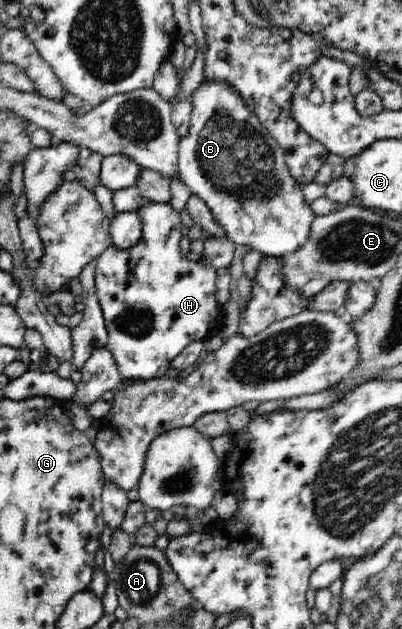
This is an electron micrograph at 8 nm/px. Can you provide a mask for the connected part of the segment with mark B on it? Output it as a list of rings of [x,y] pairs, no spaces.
[[[203,81],[200,87],[191,95],[192,115],[189,128],[186,135],[179,141],[178,150],[178,171],[179,179],[186,184],[192,191],[192,194],[198,195],[200,199],[210,208],[214,219],[217,219],[221,228],[225,231],[225,237],[237,245],[250,245],[254,250],[265,253],[265,255],[280,256],[288,255],[298,251],[298,247],[302,247],[310,235],[310,223],[314,221],[317,215],[306,202],[304,198],[303,187],[290,175],[288,169],[289,156],[285,153],[279,143],[270,135],[270,132],[260,120],[249,111],[247,104],[242,99],[242,96],[229,84],[223,81]]]

